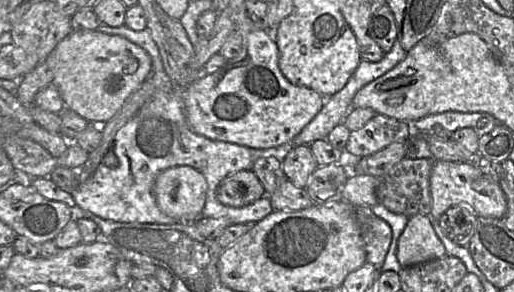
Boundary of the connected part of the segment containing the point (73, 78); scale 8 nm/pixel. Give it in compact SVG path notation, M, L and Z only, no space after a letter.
M97 29L73 30L57 44L45 62L53 72L52 84L58 89L66 109L99 125L106 123L117 113L125 100L149 78L152 69L151 57L143 48L123 36L107 34Z

